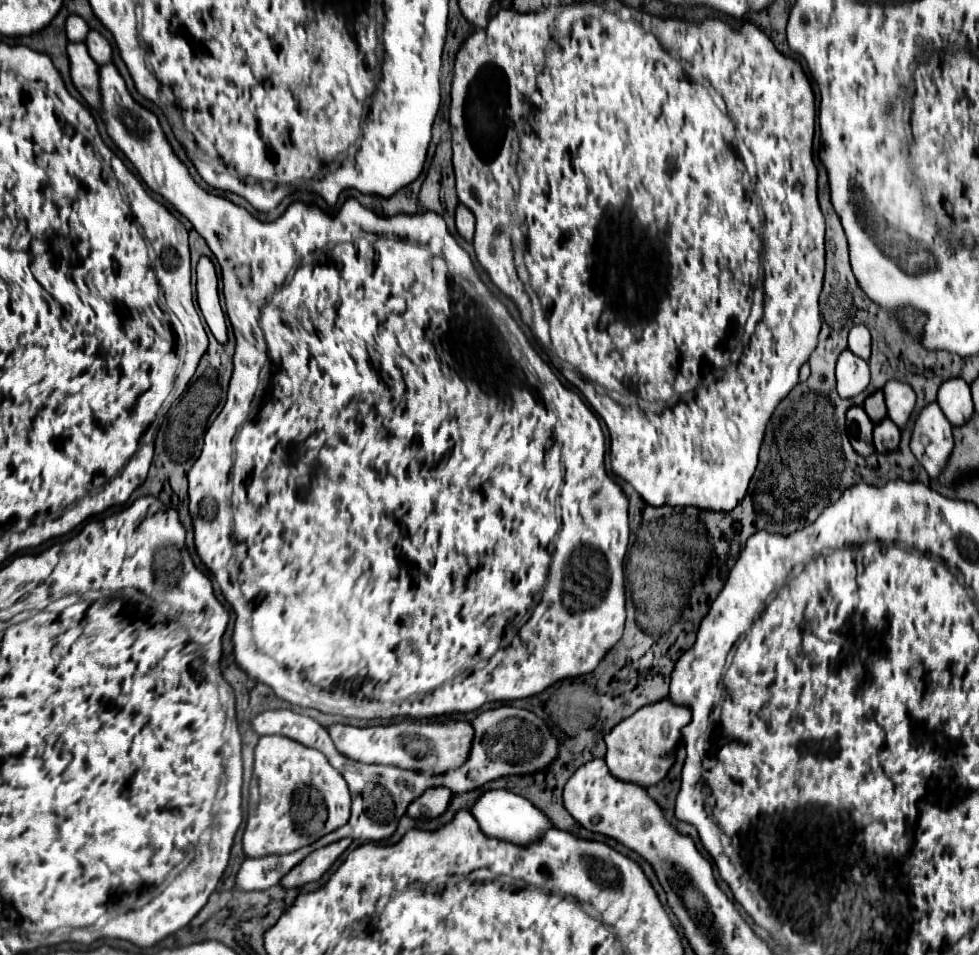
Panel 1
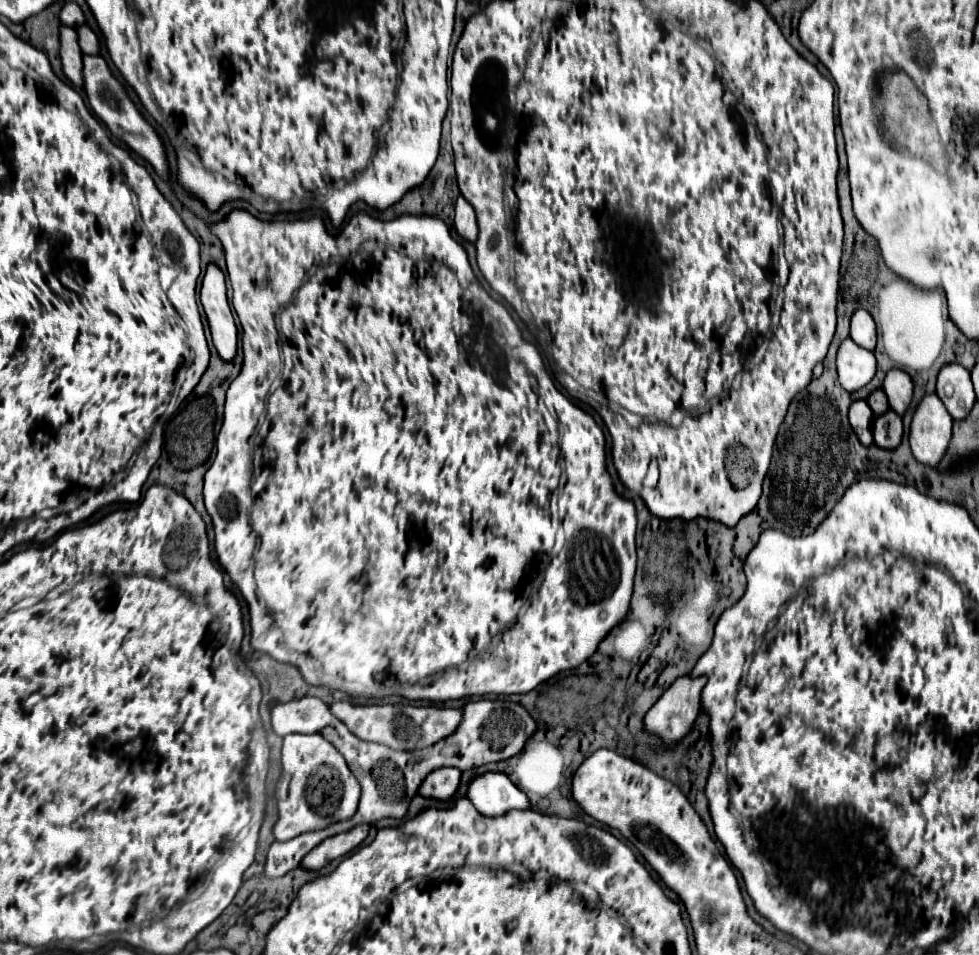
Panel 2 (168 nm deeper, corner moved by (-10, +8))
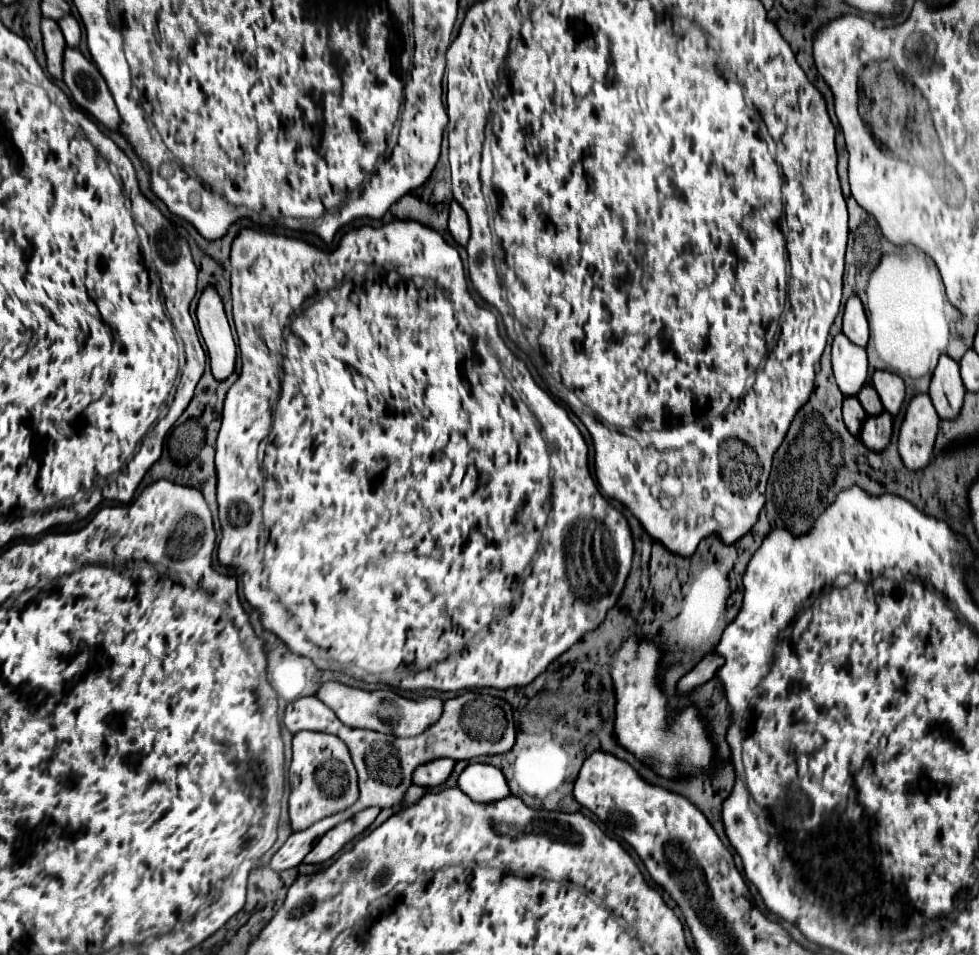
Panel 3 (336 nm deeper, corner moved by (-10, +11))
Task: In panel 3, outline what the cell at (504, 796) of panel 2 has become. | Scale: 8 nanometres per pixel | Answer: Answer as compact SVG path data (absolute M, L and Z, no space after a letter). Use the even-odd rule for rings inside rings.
M484 763L468 765L458 777L458 787L476 803L492 803L512 795L504 773Z

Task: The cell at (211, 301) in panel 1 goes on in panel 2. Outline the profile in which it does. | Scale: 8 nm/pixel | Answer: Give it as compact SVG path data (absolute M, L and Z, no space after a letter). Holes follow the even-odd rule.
M214 264L208 266L206 276L202 280L200 302L202 302L204 314L206 314L210 332L212 332L214 348L224 362L230 362L236 356L238 332L236 332L234 316L232 316L228 300L226 300L224 274Z

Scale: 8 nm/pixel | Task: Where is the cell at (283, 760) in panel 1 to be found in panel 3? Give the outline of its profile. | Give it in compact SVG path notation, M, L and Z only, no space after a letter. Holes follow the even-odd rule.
M298 731L292 739L292 763L290 763L290 775L298 777L298 785L292 787L290 797L288 797L288 813L290 813L290 825L292 831L302 831L306 827L310 827L312 823L330 817L338 811L348 809L350 805L356 803L358 799L358 777L356 777L356 769L352 765L350 753L346 749L346 745L328 733L316 733L316 731Z

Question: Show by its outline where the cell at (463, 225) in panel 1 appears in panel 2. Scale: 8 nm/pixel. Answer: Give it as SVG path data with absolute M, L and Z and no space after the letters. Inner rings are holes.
M458 196L458 200L456 200L454 228L456 228L456 232L458 232L464 240L468 240L468 242L476 242L476 238L478 238L476 214L474 214L474 208L472 208L462 196Z

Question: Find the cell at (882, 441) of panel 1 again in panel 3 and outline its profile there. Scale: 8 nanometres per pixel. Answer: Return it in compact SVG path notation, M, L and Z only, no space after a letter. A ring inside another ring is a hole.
M888 411L870 415L862 425L860 441L864 441L864 445L868 445L872 451L884 451L892 439L892 425L892 415Z

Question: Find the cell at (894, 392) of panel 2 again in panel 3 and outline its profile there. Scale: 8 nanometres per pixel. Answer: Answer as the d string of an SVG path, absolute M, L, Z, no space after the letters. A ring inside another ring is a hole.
M876 371L874 373L874 389L878 391L884 409L890 415L896 415L904 403L906 387L900 375L890 373L890 371Z

